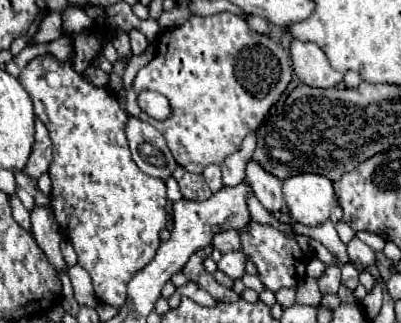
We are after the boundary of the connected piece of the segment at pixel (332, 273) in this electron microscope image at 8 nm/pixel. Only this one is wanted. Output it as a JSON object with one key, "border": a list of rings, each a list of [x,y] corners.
{"border":[[[336,265],[326,267],[326,273],[318,279],[318,287],[320,287],[320,291],[324,295],[326,293],[336,295],[338,293],[338,287],[340,287],[340,267],[336,267]]]}

